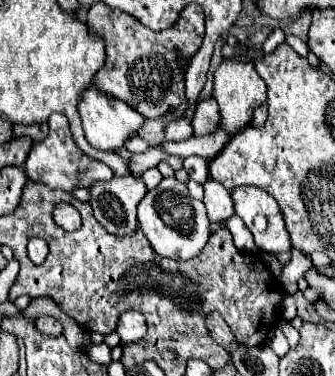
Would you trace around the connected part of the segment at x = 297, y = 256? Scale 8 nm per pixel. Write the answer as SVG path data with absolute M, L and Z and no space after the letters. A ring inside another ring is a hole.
M297 248L292 249L291 255L290 262L283 267L280 285L288 294L293 295L298 289L298 280L312 267L312 259Z

